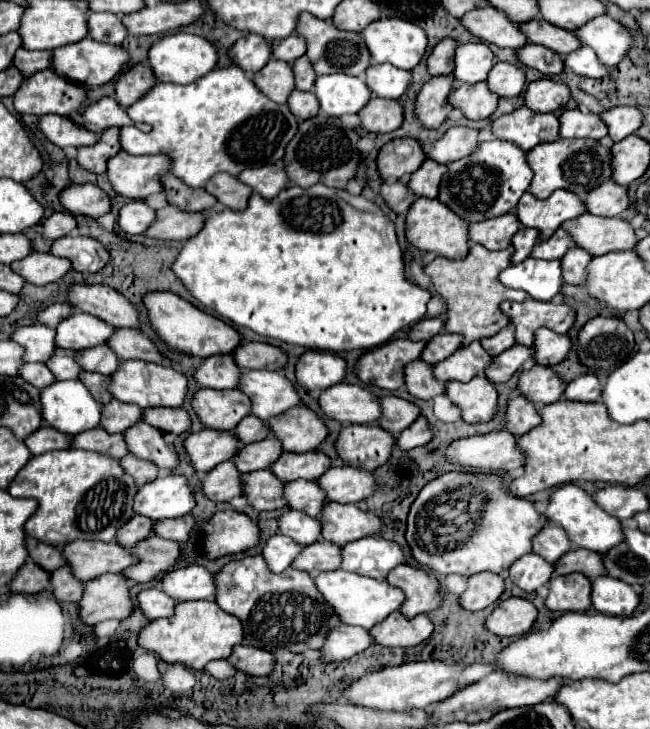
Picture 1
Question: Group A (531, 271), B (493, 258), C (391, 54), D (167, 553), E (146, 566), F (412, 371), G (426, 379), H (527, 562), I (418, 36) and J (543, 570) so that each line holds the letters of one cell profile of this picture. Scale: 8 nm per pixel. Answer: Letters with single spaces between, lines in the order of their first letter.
A
B
C I
D E
F G
H J

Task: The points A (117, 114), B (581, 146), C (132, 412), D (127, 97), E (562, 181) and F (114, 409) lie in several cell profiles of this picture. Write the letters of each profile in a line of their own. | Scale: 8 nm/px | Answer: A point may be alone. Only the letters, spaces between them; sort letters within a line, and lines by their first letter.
A
B E
C F
D

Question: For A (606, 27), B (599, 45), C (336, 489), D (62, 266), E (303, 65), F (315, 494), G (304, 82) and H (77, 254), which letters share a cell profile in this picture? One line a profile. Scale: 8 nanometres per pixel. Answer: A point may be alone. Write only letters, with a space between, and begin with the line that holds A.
A B
C
D
E G
F
H

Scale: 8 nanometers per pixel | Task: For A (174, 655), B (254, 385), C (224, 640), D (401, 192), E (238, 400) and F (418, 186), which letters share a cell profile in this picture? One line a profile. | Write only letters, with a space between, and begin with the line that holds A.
A C
B
D
E
F

